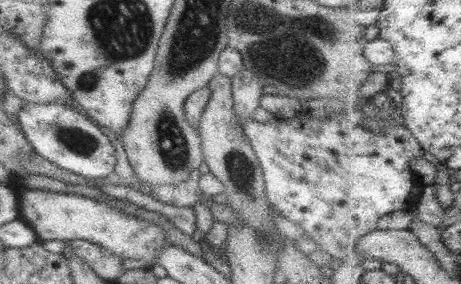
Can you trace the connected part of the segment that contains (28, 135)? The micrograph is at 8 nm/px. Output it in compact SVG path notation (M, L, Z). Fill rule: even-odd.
M22 103L16 113L22 135L34 154L54 163L76 176L89 180L105 178L113 173L116 163L115 149L110 143L109 135L75 106L55 103L31 104Z

